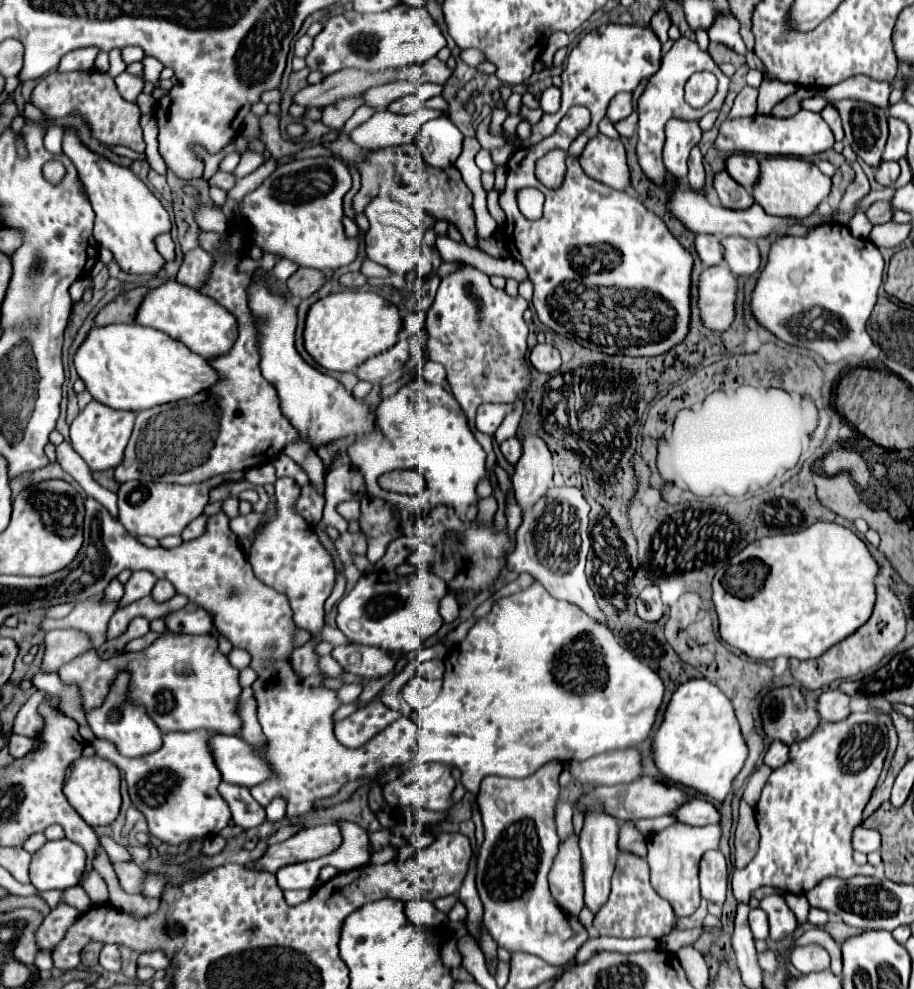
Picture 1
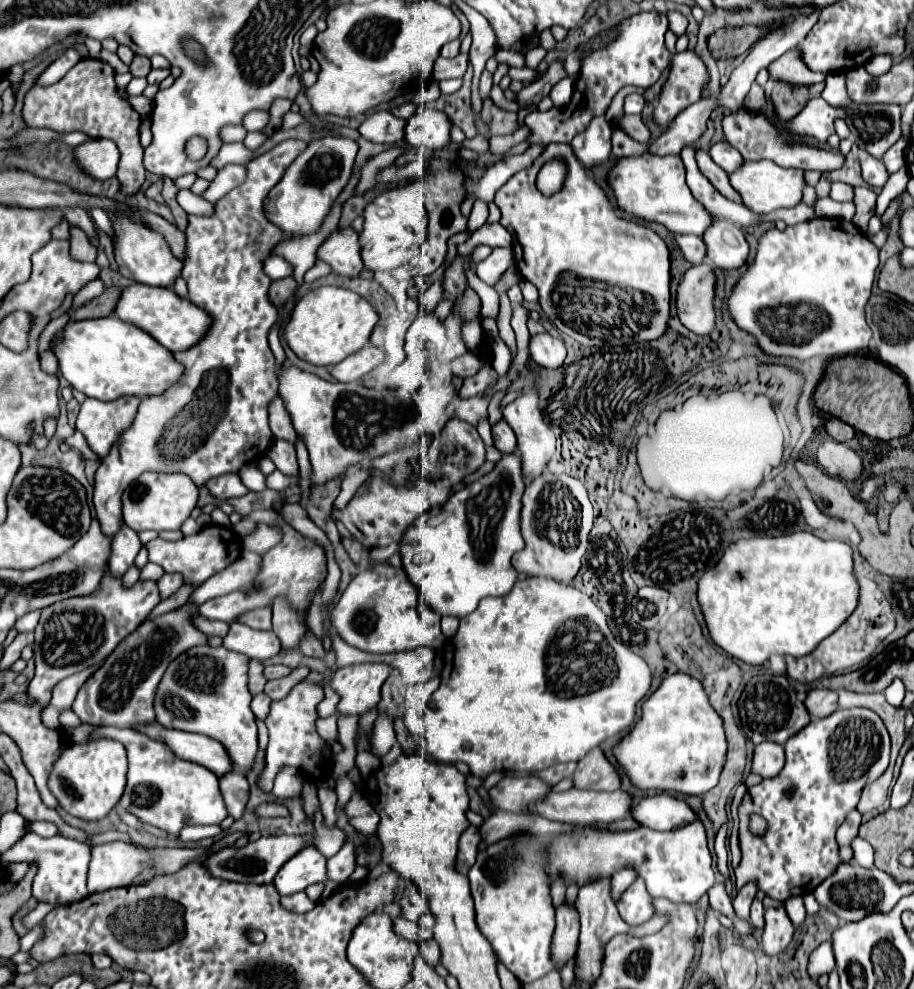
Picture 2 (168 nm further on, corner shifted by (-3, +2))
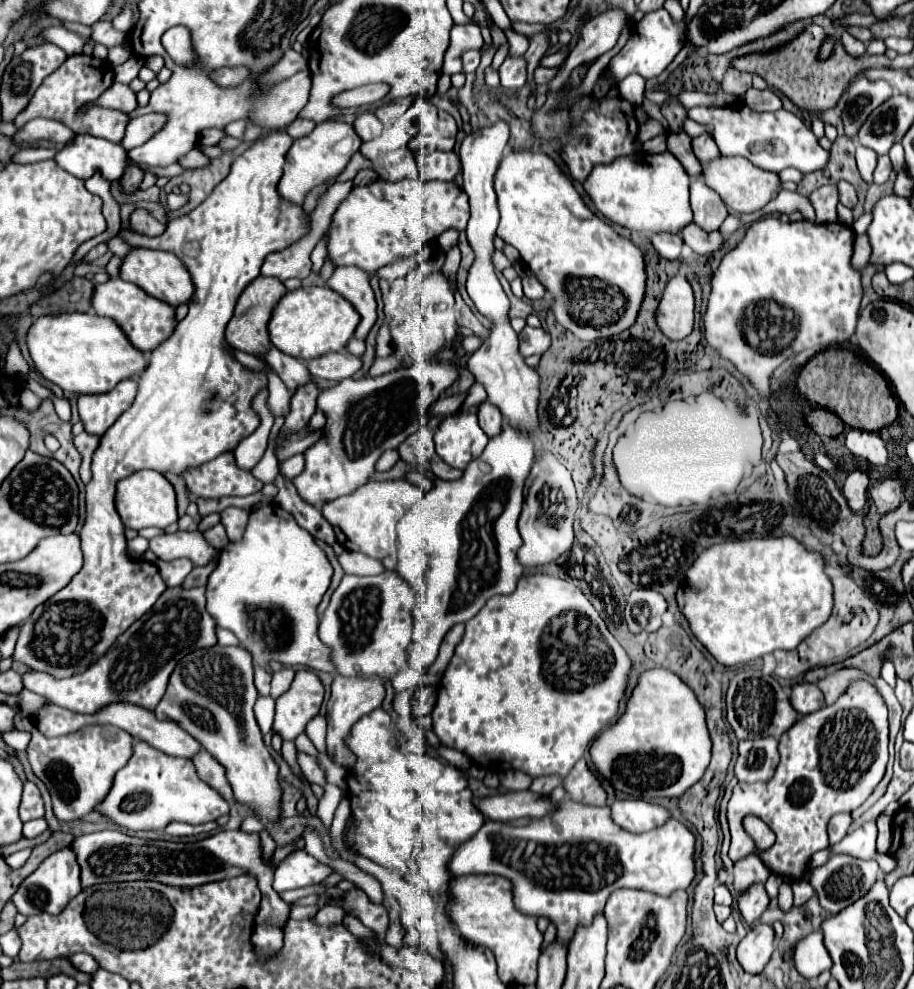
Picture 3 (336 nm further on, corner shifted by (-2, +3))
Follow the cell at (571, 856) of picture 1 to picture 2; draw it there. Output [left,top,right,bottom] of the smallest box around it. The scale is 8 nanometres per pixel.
[550,904,578,970]

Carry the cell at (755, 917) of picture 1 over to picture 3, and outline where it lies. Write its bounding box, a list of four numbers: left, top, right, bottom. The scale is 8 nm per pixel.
[737,885,769,925]

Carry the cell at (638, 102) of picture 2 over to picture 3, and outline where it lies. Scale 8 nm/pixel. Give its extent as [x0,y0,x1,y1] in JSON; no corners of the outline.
[617,75,645,107]

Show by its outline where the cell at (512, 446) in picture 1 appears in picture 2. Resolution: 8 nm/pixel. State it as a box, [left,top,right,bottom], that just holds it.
[492,420,516,452]

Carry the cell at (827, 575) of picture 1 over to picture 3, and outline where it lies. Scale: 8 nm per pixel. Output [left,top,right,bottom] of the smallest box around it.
[677,535,833,665]

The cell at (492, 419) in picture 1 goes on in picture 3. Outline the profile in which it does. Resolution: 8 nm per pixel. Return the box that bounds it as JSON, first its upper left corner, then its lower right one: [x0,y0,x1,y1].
[293,363,457,505]

